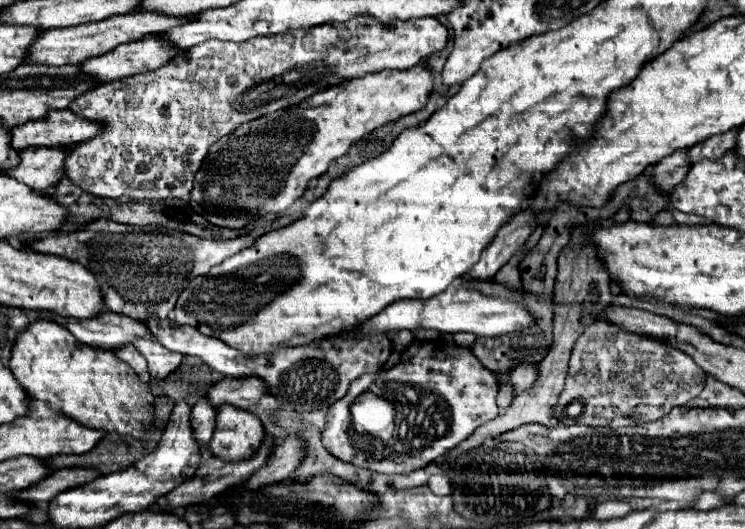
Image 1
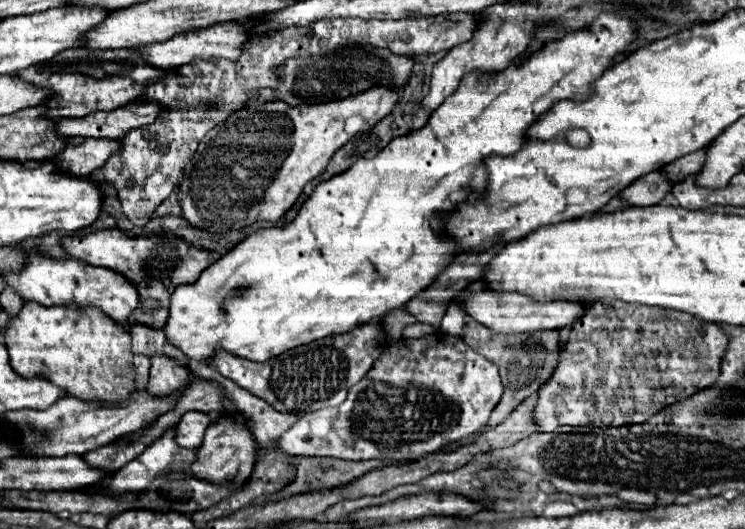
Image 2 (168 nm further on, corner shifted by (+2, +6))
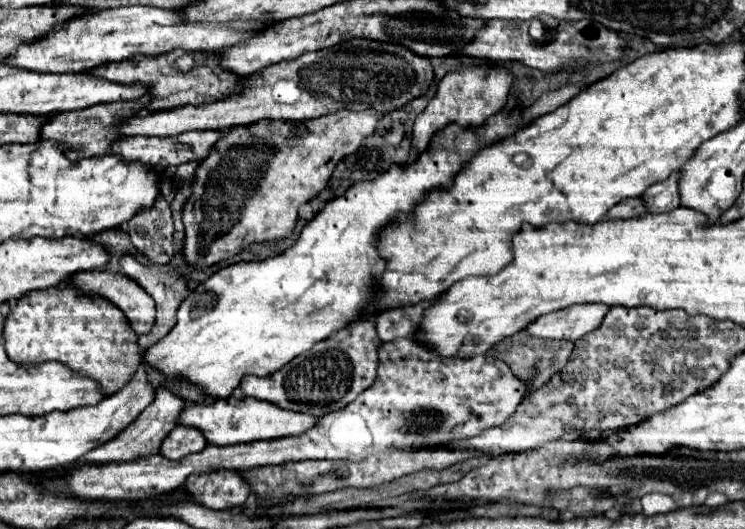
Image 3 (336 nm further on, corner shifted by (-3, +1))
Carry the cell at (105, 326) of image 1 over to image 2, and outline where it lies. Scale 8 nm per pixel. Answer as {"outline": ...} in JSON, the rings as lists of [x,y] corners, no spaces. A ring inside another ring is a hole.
{"outline":[[[138,322],[136,324],[124,324],[124,328],[132,338],[132,352],[134,354],[146,354],[146,356],[172,354],[172,358],[178,364],[188,366],[186,354],[166,338],[164,330],[156,330],[156,328],[138,324]]]}

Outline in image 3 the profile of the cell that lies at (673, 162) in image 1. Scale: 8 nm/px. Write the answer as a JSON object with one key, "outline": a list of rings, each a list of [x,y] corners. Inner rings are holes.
{"outline":[[[639,197],[635,199],[625,199],[619,203],[619,207],[611,207],[611,211],[607,211],[609,219],[631,219],[631,217],[639,217],[645,213],[643,201]]]}

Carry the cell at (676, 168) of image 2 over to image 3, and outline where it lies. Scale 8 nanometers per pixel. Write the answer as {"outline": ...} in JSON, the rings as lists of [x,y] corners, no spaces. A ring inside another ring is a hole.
{"outline":[[[671,173],[669,179],[655,183],[653,187],[649,187],[641,199],[645,203],[645,209],[651,213],[663,213],[663,211],[671,211],[679,205],[679,193],[675,191],[675,183],[679,179],[675,179],[675,173]]]}

